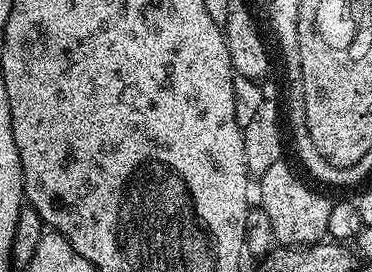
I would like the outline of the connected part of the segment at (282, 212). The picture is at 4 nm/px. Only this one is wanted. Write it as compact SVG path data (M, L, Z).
M281 161L270 166L258 177L260 183L260 203L264 206L264 215L268 218L268 227L277 240L277 244L286 247L306 247L310 243L319 243L328 234L331 198L319 195L312 187L307 187L294 172Z

